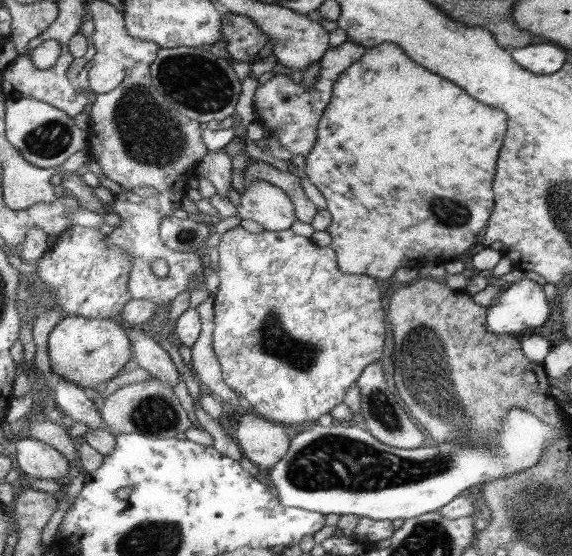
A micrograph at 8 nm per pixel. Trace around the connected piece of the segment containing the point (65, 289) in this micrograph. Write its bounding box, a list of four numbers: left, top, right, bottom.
[35,225,133,319]

